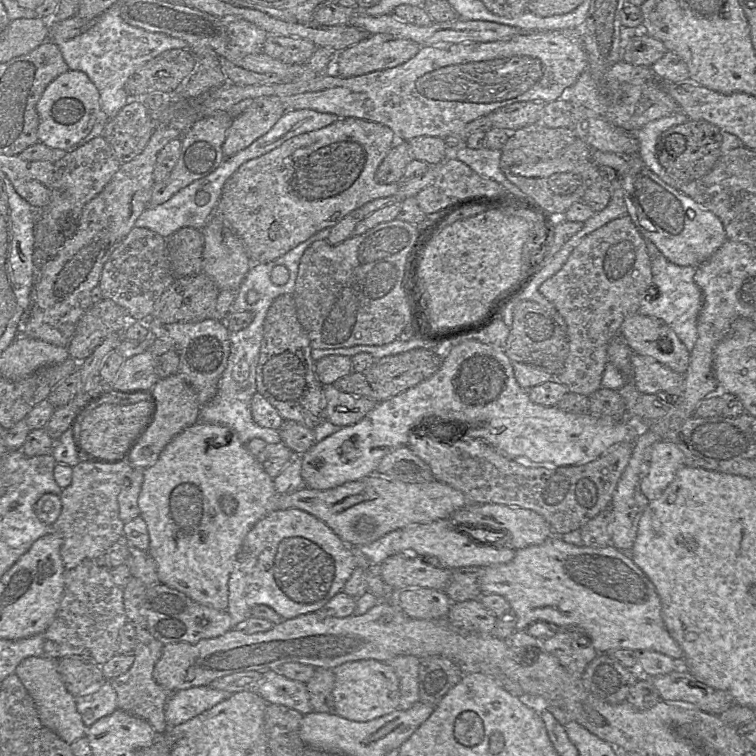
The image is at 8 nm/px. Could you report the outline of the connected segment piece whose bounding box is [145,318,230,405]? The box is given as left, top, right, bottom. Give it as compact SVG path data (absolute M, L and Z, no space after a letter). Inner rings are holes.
M154 318L145 322L154 338L171 339L179 355L179 372L192 385L201 405L208 403L217 393L218 382L226 368L230 354L230 332L225 321L208 318L200 322L163 324Z

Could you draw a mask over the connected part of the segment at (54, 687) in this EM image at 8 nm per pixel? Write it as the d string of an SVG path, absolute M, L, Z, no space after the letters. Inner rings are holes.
M47 656L27 657L20 662L15 675L28 691L38 711L42 724L52 730L64 742L71 745L74 741L85 737L86 727L76 708L75 697L71 695L57 669L57 660Z

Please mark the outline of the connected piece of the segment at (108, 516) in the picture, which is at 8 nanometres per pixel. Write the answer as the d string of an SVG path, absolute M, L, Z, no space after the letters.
M79 455L80 461L72 467L71 483L60 492L61 512L51 525L52 530L62 539L60 554L66 570L75 568L84 560L105 553L114 543L123 540L123 522L119 518L117 497L123 486L122 461L116 465L103 465L85 462Z

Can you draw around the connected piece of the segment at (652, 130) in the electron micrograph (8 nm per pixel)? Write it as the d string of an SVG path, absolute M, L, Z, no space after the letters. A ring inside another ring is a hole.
M678 111L670 116L651 121L636 132L636 138L639 143L639 156L643 162L662 181L676 189L679 189L681 184L691 181L676 181L672 178L659 163L656 157L655 146L657 139L663 132L688 120L691 119L681 111Z

